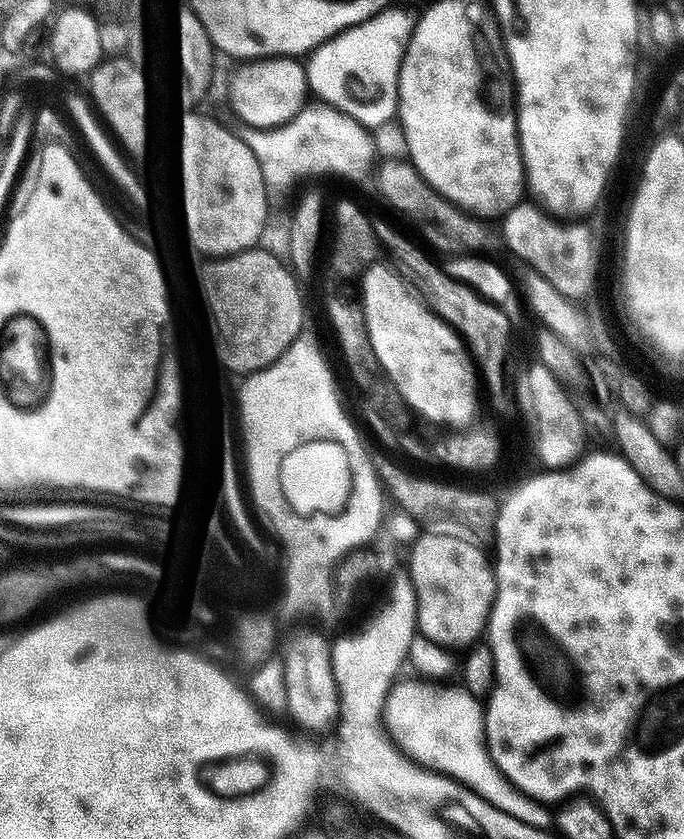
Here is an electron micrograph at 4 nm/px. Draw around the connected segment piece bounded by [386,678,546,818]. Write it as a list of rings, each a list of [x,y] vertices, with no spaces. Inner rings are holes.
[[[421,679],[405,684],[396,682],[388,693],[387,731],[396,739],[396,746],[418,764],[440,772],[478,794],[490,806],[511,816],[536,818],[546,812],[545,805],[519,792],[498,770],[484,742],[484,708],[481,701],[463,687],[450,688],[442,697],[430,694]]]

